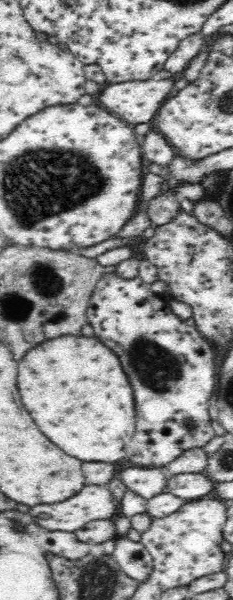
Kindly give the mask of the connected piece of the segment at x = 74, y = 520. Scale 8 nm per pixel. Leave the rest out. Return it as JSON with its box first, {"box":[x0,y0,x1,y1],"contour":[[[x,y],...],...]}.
{"box":[28,485,120,532],"contour":[[[84,485],[78,495],[60,503],[30,506],[28,514],[40,527],[63,532],[75,532],[89,521],[120,515],[118,500],[101,485]]]}

